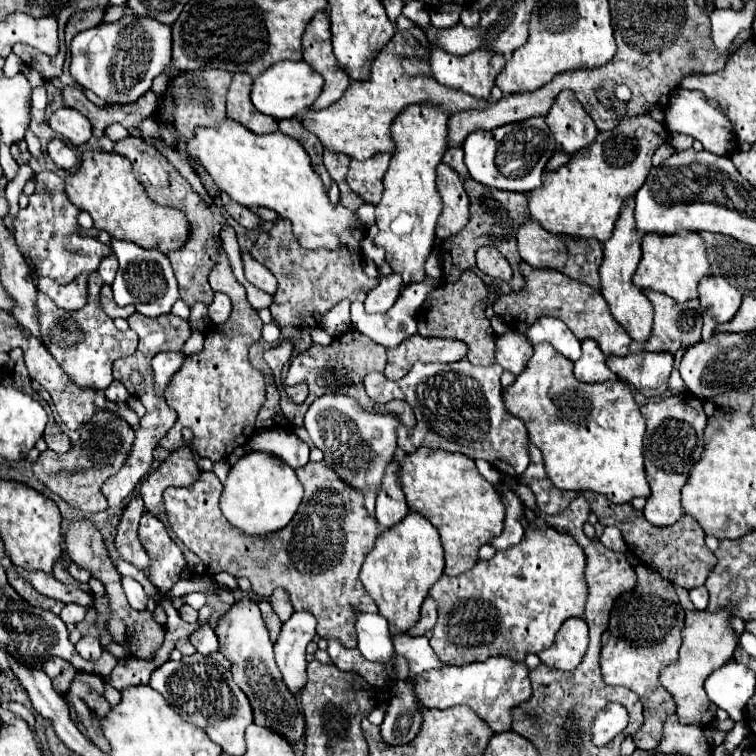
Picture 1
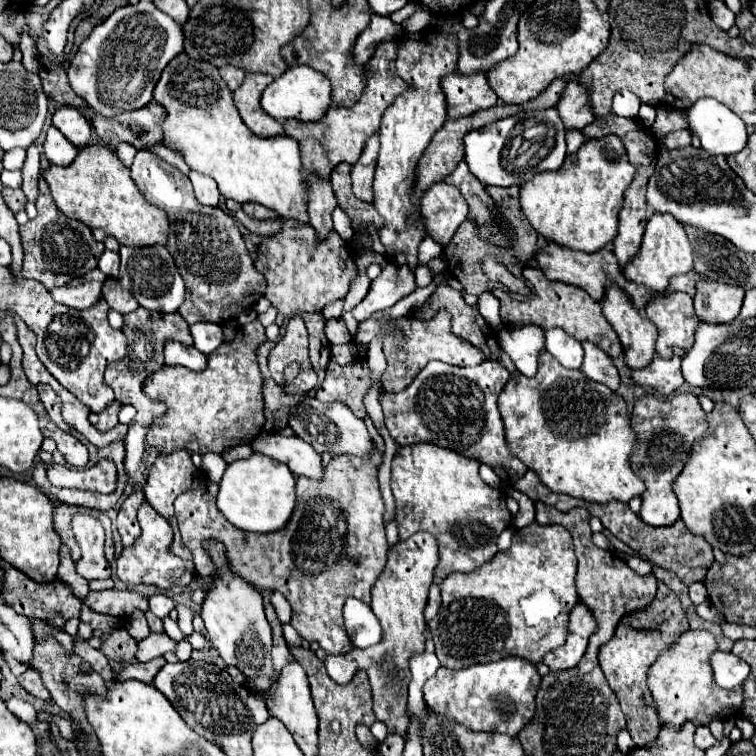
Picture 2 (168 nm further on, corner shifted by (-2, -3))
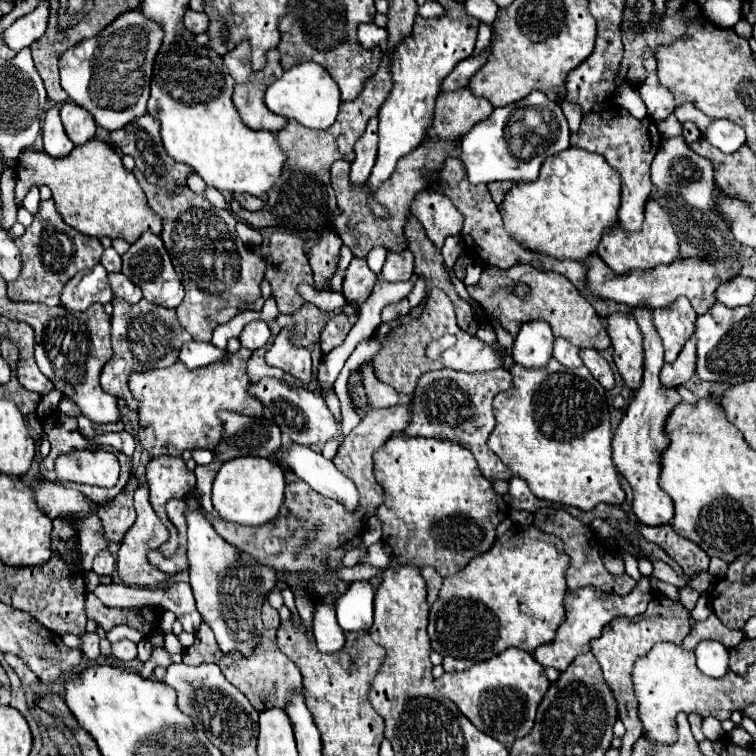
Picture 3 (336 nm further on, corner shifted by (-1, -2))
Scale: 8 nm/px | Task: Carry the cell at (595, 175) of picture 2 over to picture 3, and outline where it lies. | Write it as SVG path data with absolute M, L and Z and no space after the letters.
M568 148L548 158L536 182L516 184L504 196L504 202L498 206L504 220L504 230L508 230L508 234L520 246L562 260L586 260L596 250L604 228L616 222L618 208L620 208L620 174L614 168L610 168L600 154L592 154L580 148Z

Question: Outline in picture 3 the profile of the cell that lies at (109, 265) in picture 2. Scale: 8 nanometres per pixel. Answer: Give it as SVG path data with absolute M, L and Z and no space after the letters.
M106 248L106 250L104 250L100 264L102 264L102 266L108 270L108 272L118 272L118 270L122 268L120 254L118 254L114 248Z

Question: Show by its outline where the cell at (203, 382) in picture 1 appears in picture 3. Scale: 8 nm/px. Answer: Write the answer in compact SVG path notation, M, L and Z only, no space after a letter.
M240 348L236 354L228 354L228 360L204 366L200 370L188 370L182 362L176 362L168 368L162 370L150 370L150 372L136 372L130 374L128 378L128 388L132 396L138 400L138 418L140 418L140 428L138 430L138 440L148 454L154 456L180 456L184 450L192 448L206 448L212 450L222 436L222 422L218 420L220 410L230 410L238 412L244 416L262 416L262 404L252 398L246 388L248 388L248 374L246 374L246 362L250 358L250 350Z

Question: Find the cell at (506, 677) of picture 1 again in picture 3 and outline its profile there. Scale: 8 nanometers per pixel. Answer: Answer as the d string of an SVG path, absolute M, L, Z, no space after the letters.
M508 648L504 654L498 654L488 662L480 662L464 672L446 672L436 678L434 684L444 696L456 702L460 712L478 726L478 730L500 740L508 748L516 738L524 738L532 730L536 708L550 686L544 666L540 666L532 654L516 648Z

